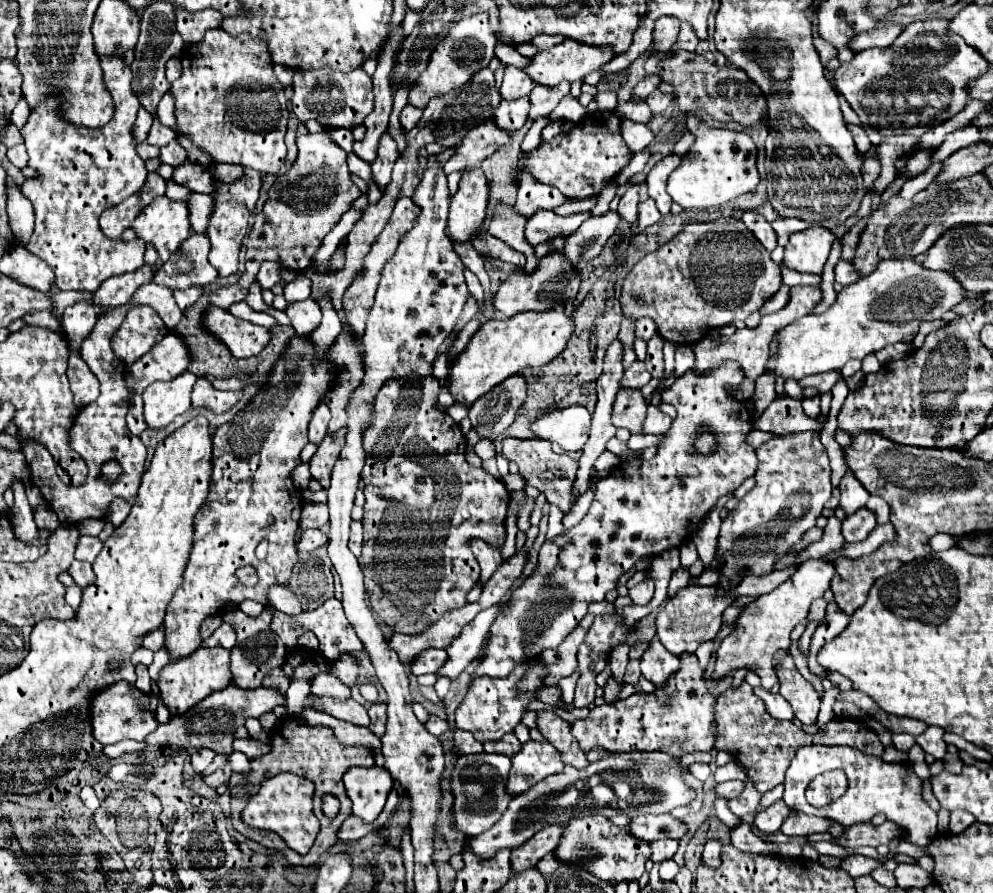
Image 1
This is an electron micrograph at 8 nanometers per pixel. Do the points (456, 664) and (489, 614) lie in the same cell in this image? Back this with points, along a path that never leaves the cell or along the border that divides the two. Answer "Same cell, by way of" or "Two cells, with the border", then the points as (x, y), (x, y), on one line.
Same cell, by way of (467, 654)

